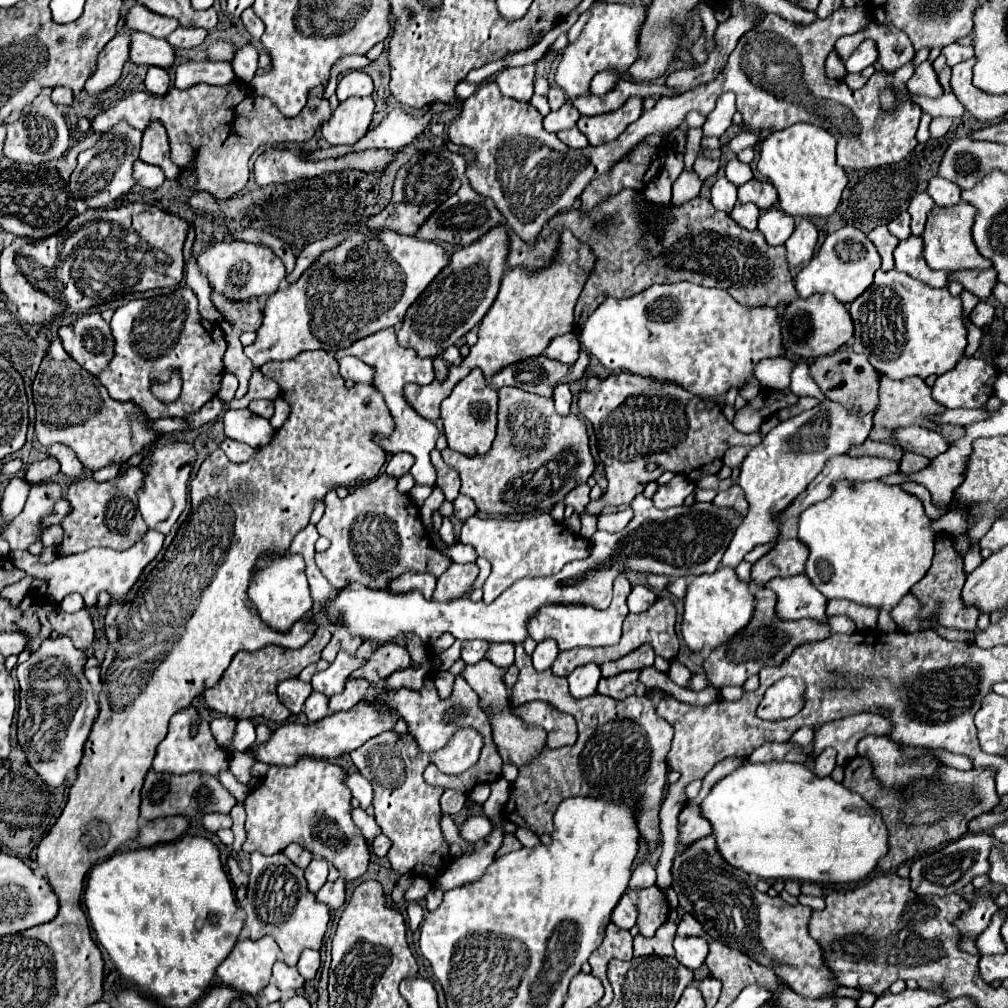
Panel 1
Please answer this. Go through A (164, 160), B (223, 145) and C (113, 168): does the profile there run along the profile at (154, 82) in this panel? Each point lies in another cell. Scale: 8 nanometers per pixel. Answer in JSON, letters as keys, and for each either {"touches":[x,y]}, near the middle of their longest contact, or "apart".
{"A":"apart","B":{"touches":[158,96]},"C":"apart"}

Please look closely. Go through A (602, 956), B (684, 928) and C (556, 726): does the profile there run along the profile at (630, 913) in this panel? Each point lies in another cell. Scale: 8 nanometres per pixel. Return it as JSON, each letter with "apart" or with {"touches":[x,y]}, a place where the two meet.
{"A":{"touches":[619,927]},"B":"apart","C":"apart"}

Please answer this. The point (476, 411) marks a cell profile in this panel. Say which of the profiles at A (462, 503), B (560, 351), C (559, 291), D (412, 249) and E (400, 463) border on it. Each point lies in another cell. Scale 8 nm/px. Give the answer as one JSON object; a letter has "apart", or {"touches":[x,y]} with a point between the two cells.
{"A":"apart","B":"apart","C":{"touches":[457,384]},"D":"apart","E":"apart"}

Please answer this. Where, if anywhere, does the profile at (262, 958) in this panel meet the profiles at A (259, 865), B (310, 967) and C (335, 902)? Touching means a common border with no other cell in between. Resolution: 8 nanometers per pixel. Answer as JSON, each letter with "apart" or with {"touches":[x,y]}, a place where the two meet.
{"A":{"touches":[273,939]},"B":"apart","C":"apart"}

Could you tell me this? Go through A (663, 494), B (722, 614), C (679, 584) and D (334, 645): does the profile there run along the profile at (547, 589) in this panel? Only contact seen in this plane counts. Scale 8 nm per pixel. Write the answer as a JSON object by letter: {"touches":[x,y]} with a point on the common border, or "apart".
{"A":{"touches":[663,509]},"B":{"touches":[704,573]},"C":{"touches":[680,576]},"D":{"touches":[349,631]}}

